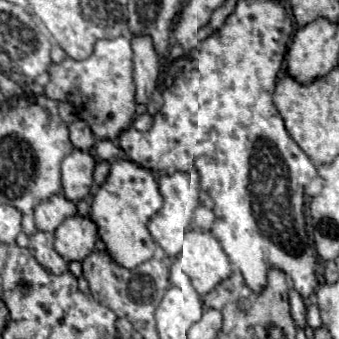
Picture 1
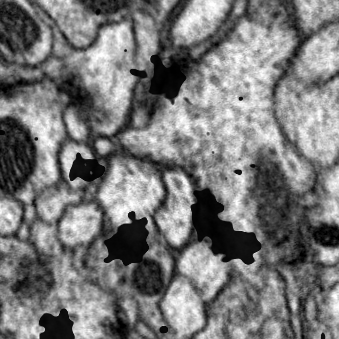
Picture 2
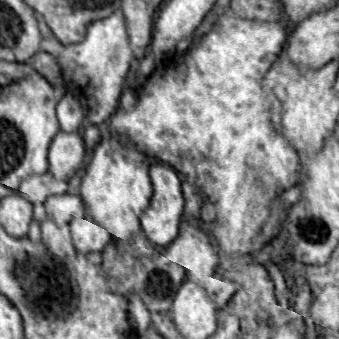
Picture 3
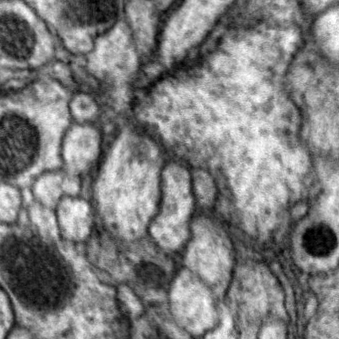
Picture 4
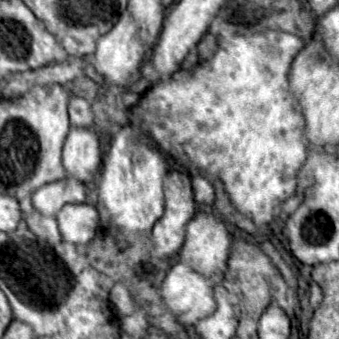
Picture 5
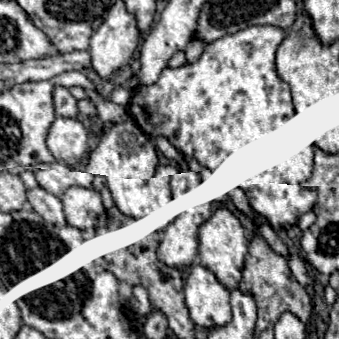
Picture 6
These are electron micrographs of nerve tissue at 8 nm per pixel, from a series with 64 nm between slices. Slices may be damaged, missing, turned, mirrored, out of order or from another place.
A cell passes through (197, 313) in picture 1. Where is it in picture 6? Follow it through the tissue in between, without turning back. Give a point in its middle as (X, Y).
(209, 303)

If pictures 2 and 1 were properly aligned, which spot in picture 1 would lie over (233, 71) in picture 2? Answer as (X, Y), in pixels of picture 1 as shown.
(234, 60)

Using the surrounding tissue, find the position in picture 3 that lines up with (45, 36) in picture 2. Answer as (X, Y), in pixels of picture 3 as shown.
(32, 31)

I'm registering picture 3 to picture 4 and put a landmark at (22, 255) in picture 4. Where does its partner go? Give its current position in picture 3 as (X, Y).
(34, 270)

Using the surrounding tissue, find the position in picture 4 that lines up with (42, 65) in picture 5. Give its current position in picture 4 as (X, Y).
(42, 64)

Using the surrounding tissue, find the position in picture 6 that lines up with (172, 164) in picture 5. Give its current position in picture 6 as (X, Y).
(159, 157)

